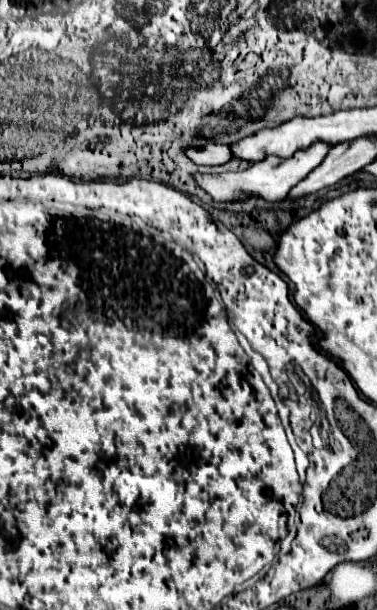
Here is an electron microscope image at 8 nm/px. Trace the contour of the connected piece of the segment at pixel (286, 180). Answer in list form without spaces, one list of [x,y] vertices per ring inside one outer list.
[[[312,144],[312,148],[300,150],[300,152],[296,152],[296,156],[290,156],[288,160],[280,160],[280,156],[266,156],[264,160],[252,164],[244,172],[216,174],[216,176],[200,176],[200,174],[196,174],[196,180],[198,180],[200,188],[206,190],[218,202],[242,200],[248,194],[260,194],[264,200],[270,200],[270,202],[284,200],[288,196],[288,192],[292,190],[292,186],[296,186],[300,180],[304,180],[304,176],[308,176],[316,166],[320,166],[320,162],[324,160],[324,156],[330,150],[332,148],[328,148],[328,144]]]

